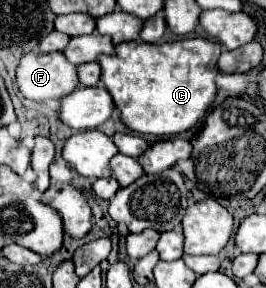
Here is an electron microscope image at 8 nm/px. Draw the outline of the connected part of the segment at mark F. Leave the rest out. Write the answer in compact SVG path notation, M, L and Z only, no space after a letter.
M28 53L20 61L20 67L16 71L16 79L18 79L20 93L32 101L62 99L64 95L72 93L80 83L76 77L76 65L68 63L64 53Z

